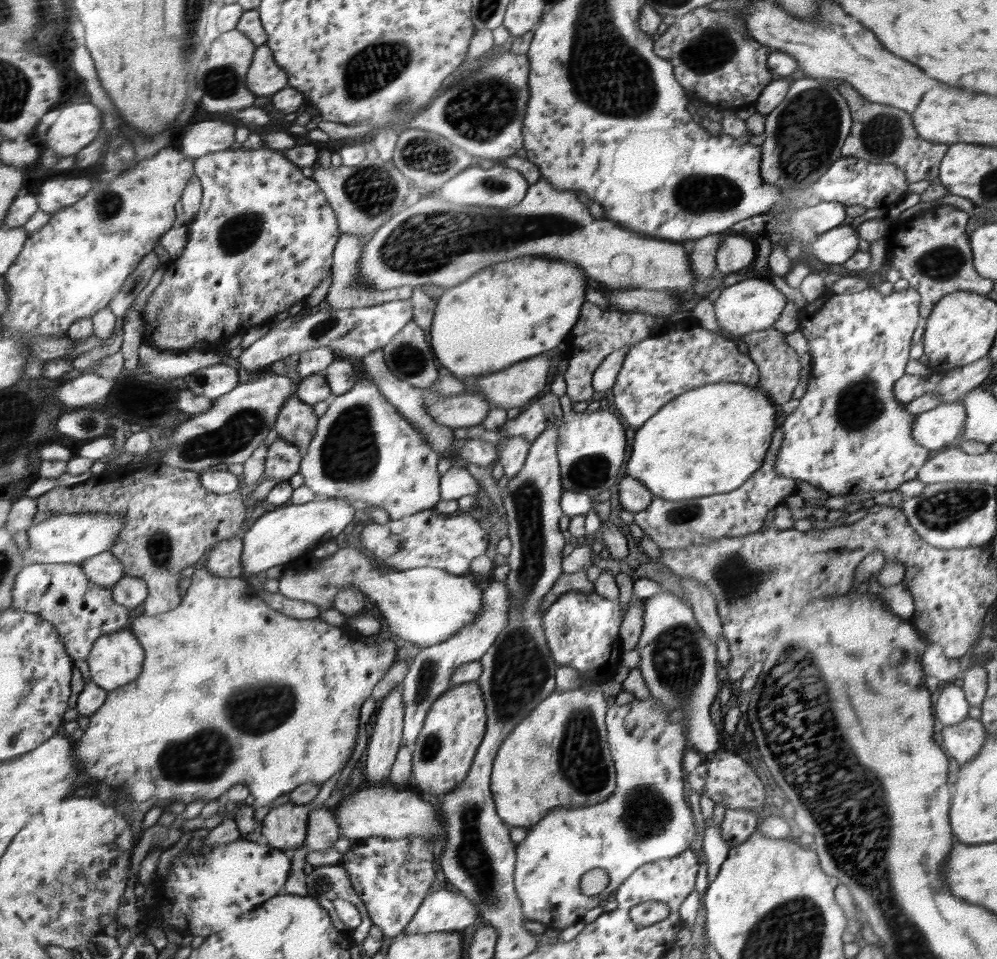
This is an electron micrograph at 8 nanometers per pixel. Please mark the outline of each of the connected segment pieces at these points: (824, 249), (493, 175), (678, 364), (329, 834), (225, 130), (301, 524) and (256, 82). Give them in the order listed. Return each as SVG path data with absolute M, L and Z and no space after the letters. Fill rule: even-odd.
M840 226L821 234L814 242L805 247L807 254L826 264L843 264L858 251L860 240L857 229Z
M470 166L456 174L440 188L440 196L446 202L462 205L488 206L506 209L517 206L525 198L530 189L530 182L518 170L508 166L494 166L490 170L484 170L480 166Z
M704 327L663 329L628 350L611 388L614 392L614 406L619 416L630 427L637 429L668 402L703 384L742 383L756 389L761 380L758 378L758 369L757 363L748 358L746 353L740 352L734 341Z
M324 805L311 808L308 834L304 845L308 850L333 848L333 844L341 837L335 820L334 811Z
M224 120L191 122L182 136L182 150L187 157L196 159L205 154L230 149L235 142L236 126Z
M317 497L306 504L283 505L260 516L244 534L245 552L242 554L242 574L254 580L254 577L277 566L287 566L288 560L300 556L310 546L326 542L328 538L340 534L348 522L354 518L354 508L348 500L326 500Z
M270 46L255 47L246 76L247 88L258 97L272 97L289 86L289 72L274 59Z

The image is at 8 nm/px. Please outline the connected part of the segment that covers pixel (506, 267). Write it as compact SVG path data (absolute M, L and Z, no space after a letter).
M526 256L514 262L502 262L482 270L474 278L462 282L462 286L450 288L436 305L431 325L431 346L438 354L438 362L448 368L454 376L480 376L486 372L498 372L516 364L518 360L532 358L540 352L556 348L566 334L570 334L580 320L586 292L585 271L576 262L547 258L547 256Z

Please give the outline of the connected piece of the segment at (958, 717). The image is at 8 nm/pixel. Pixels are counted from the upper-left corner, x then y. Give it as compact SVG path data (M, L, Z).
M953 683L941 686L936 699L936 718L944 725L958 724L963 718L968 717L970 704L960 686Z

